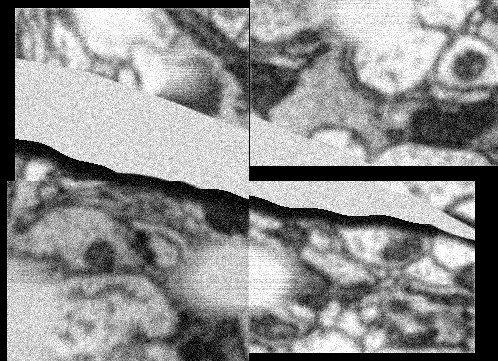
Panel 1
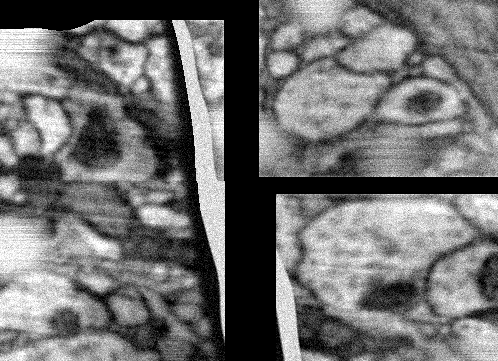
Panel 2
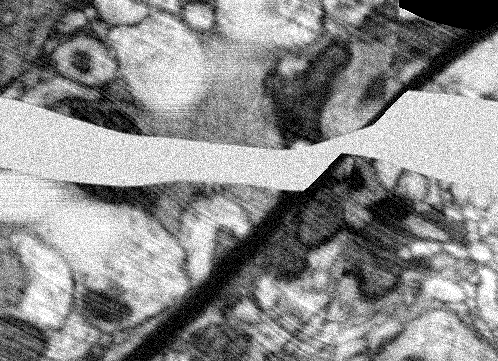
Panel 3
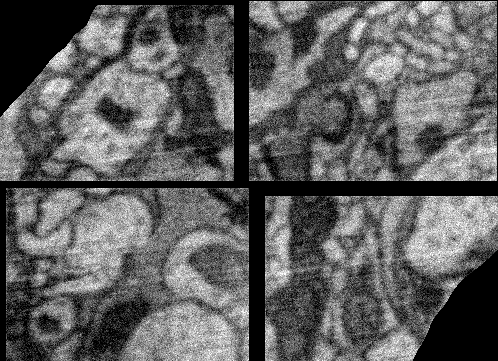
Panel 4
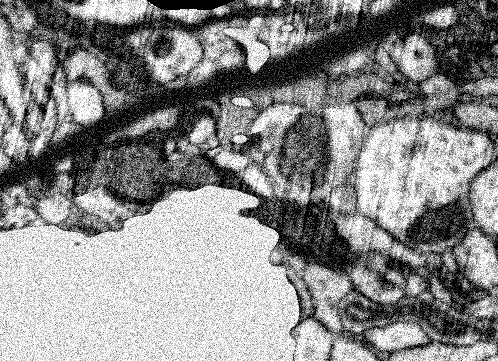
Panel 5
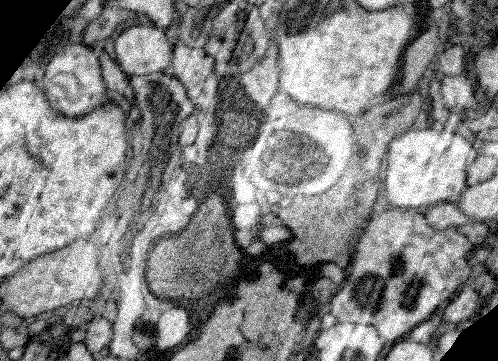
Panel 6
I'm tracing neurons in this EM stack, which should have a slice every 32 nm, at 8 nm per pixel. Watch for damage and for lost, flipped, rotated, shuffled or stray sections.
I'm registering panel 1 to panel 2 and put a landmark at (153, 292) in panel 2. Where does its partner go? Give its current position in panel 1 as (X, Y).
(186, 241)

